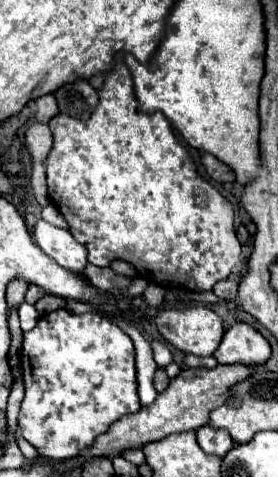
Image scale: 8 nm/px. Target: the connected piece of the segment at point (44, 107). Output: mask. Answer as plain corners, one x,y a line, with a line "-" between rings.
50,93
34,99
34,103
36,103
36,121
40,123
48,123
58,113
58,105

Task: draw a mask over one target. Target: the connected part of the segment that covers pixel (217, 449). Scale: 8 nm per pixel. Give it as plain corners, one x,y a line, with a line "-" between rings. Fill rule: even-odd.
204,425
198,429
198,443
204,453
218,455
218,457
224,457
234,447
234,443
226,431
210,429
210,425

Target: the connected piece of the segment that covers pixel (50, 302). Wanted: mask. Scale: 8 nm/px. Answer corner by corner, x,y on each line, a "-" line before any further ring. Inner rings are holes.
44,295
44,299
40,299
35,305
40,315
47,315
58,309
58,307
66,307
66,301
62,301
58,297
50,297
50,295

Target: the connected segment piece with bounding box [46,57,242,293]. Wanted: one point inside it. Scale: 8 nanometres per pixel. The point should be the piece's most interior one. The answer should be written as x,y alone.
127,189

